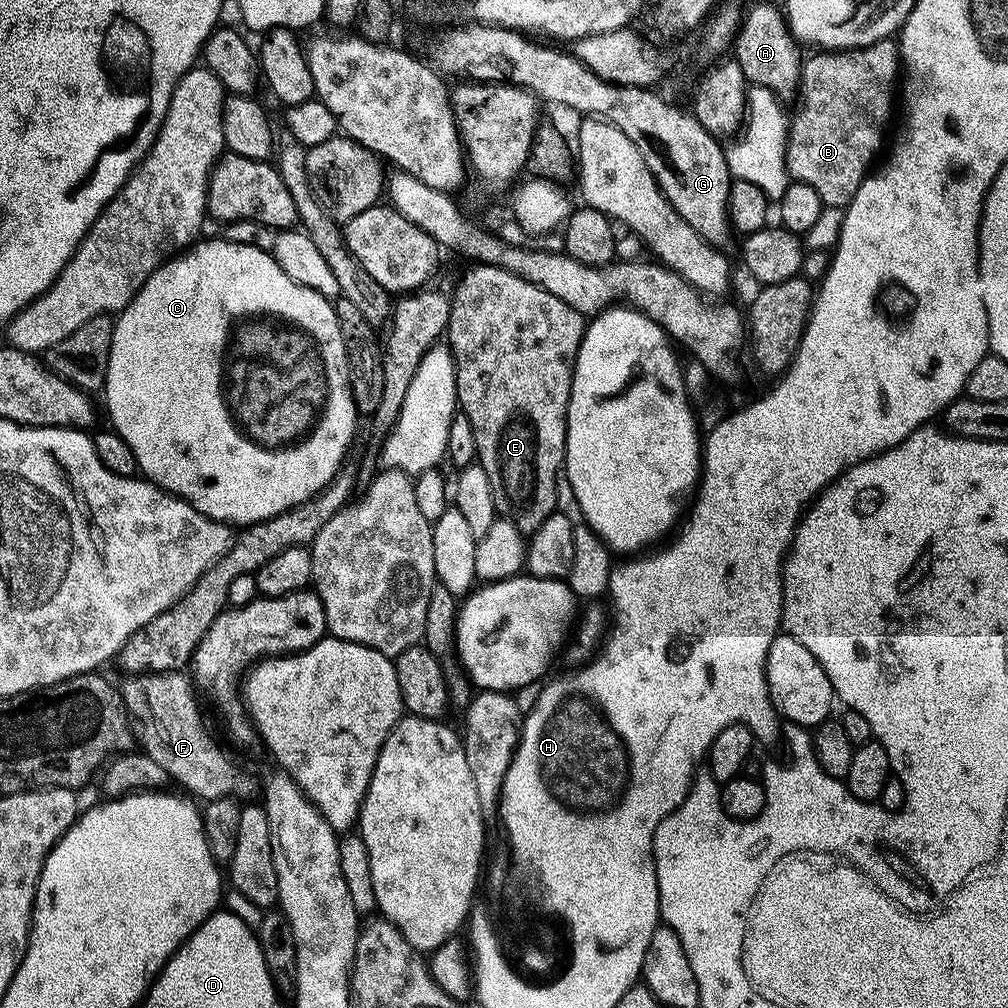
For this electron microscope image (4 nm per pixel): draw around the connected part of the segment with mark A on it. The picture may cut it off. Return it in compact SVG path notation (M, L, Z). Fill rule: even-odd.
M756 4L743 13L734 41L734 58L738 66L742 66L742 74L749 85L769 88L778 98L785 98L791 92L793 95L800 83L802 55L799 50L777 5L775 8L772 4Z

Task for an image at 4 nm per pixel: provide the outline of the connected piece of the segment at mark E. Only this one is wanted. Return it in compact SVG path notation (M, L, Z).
M473 263L460 276L456 289L451 289L450 318L446 343L452 350L452 357L456 363L456 402L459 411L466 418L470 418L472 427L471 443L476 445L475 459L486 470L486 478L490 478L490 490L494 498L494 506L501 517L511 520L522 534L531 534L550 518L552 512L557 511L556 504L556 475L561 475L564 468L564 447L568 437L568 399L572 393L572 369L580 343L584 337L586 317L584 313L574 310L574 306L566 306L562 298L554 298L546 290L534 286L534 282L526 282L526 278L518 278L518 274L510 274L510 270L499 268L493 264Z

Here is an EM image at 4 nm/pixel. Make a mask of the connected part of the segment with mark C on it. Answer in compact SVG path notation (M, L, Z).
M227 238L199 244L161 264L123 312L115 317L108 376L104 379L102 396L108 399L111 427L124 439L126 446L134 450L143 479L152 481L173 496L179 496L211 520L222 520L229 526L247 526L274 518L306 502L311 496L317 496L332 481L341 464L345 463L347 456L344 455L352 444L358 419L350 390L348 351L342 330L338 330L335 303L329 297L318 294L318 290L310 290L294 282L294 278L290 278L290 274L278 266L271 251Z

